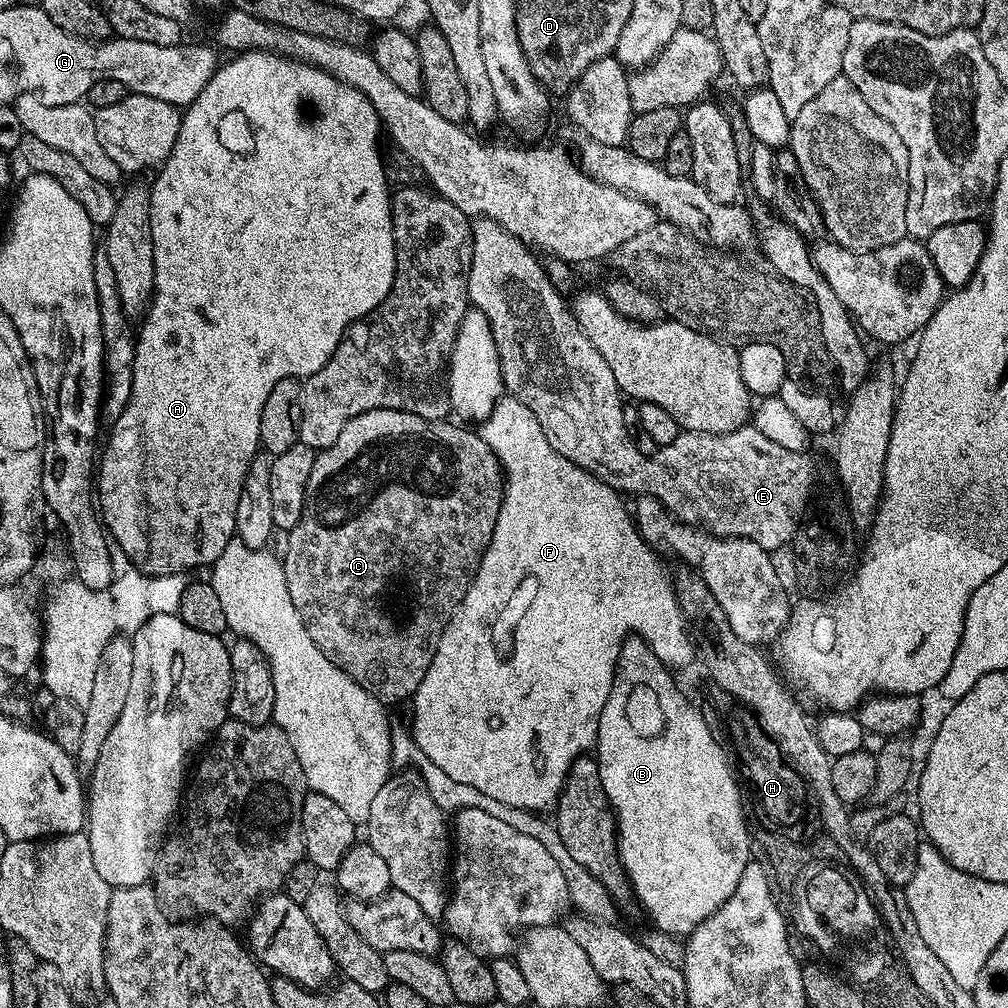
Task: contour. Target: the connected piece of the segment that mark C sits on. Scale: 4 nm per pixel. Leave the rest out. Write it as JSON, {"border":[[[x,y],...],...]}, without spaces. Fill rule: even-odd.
{"border":[[[366,410],[366,414],[358,414],[342,426],[342,434],[338,434],[334,446],[317,451],[314,470],[310,470],[310,482],[306,482],[306,502],[302,506],[302,518],[298,518],[298,526],[294,526],[286,534],[288,549],[282,552],[282,563],[286,574],[286,590],[290,590],[290,602],[294,602],[294,610],[298,610],[298,618],[302,618],[302,626],[306,626],[306,634],[314,638],[314,646],[338,666],[362,690],[374,694],[386,706],[393,706],[399,700],[407,701],[418,690],[422,678],[426,678],[426,670],[436,653],[436,647],[444,627],[450,622],[456,607],[462,602],[466,590],[476,577],[478,566],[484,557],[484,551],[490,546],[490,538],[494,534],[494,526],[498,522],[500,504],[504,501],[504,477],[500,467],[500,459],[493,454],[490,446],[480,437],[479,431],[461,426],[459,423],[443,420],[427,420],[418,418],[418,414],[410,414],[406,410]],[[395,580],[401,580],[412,587],[416,595],[416,605],[412,608],[412,625],[408,632],[396,632],[396,624],[384,605],[380,595]]]}

